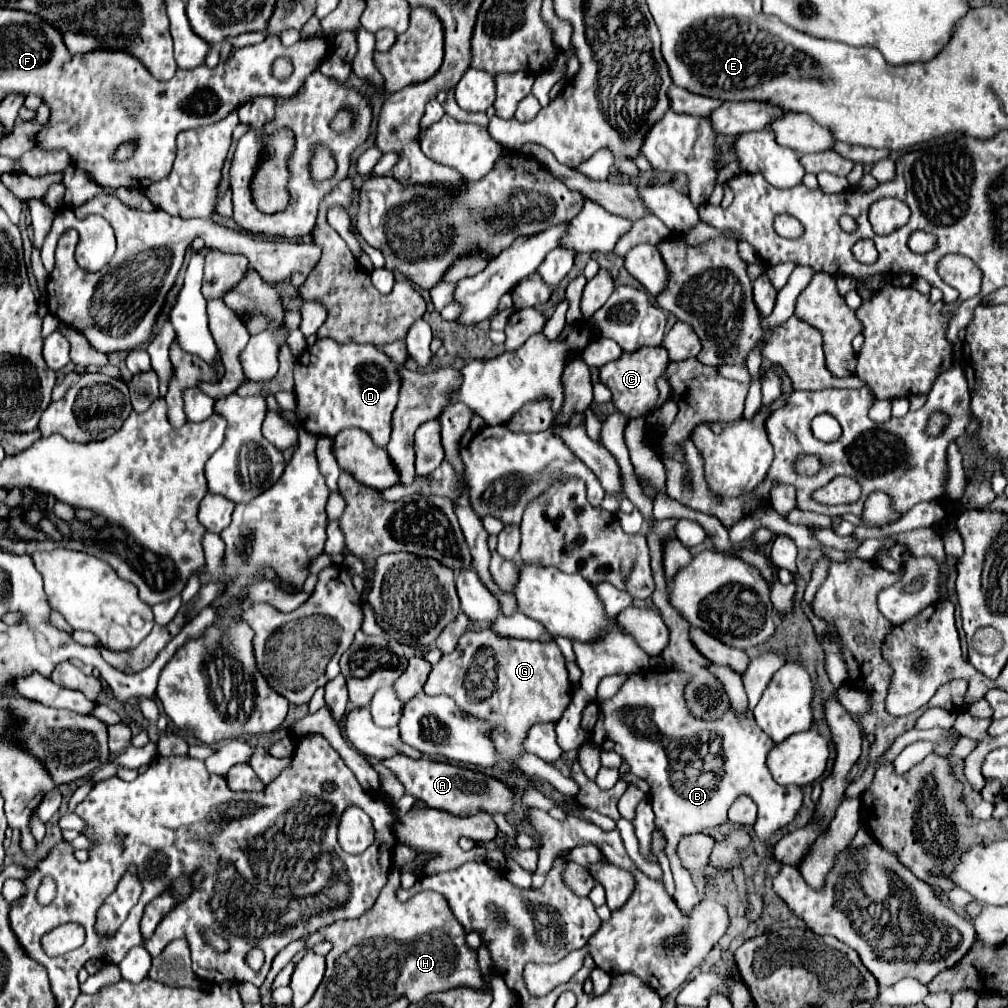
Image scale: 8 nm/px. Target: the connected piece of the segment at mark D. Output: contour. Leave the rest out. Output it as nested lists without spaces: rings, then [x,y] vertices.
[[[318,339],[312,347],[308,347],[296,361],[294,367],[294,395],[296,395],[296,417],[300,423],[306,421],[306,431],[318,437],[332,437],[342,429],[358,427],[366,431],[372,441],[378,447],[386,447],[390,441],[390,425],[392,425],[392,413],[398,403],[398,391],[400,391],[402,379],[398,375],[398,363],[394,363],[386,353],[382,353],[376,345],[358,345],[358,343],[346,343],[340,345],[332,339]]]

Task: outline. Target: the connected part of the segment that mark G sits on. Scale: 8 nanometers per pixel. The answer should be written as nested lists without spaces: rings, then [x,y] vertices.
[[[490,629],[466,631],[456,649],[432,667],[424,693],[444,693],[464,711],[492,723],[496,727],[492,739],[498,757],[510,763],[512,769],[518,769],[516,757],[524,753],[522,739],[526,739],[526,729],[534,723],[558,723],[562,711],[566,711],[572,701],[572,685],[564,665],[564,655],[556,643],[504,639]]]

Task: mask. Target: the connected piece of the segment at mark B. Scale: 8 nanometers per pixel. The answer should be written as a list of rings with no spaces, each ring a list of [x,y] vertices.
[[[766,653],[754,659],[742,673],[748,707],[742,717],[730,707],[720,719],[708,721],[692,715],[688,709],[684,689],[690,675],[684,671],[650,671],[628,675],[620,691],[600,703],[600,715],[592,739],[602,749],[620,753],[640,779],[650,785],[650,801],[654,809],[656,831],[664,837],[664,853],[676,881],[674,901],[686,915],[694,911],[702,897],[692,883],[690,873],[680,865],[676,847],[682,835],[696,835],[728,821],[728,809],[736,797],[748,795],[758,809],[754,830],[766,839],[776,829],[788,825],[802,805],[800,787],[780,785],[772,779],[766,767],[766,755],[774,741],[756,725],[752,709],[762,697],[770,677],[784,665],[782,655]]]

